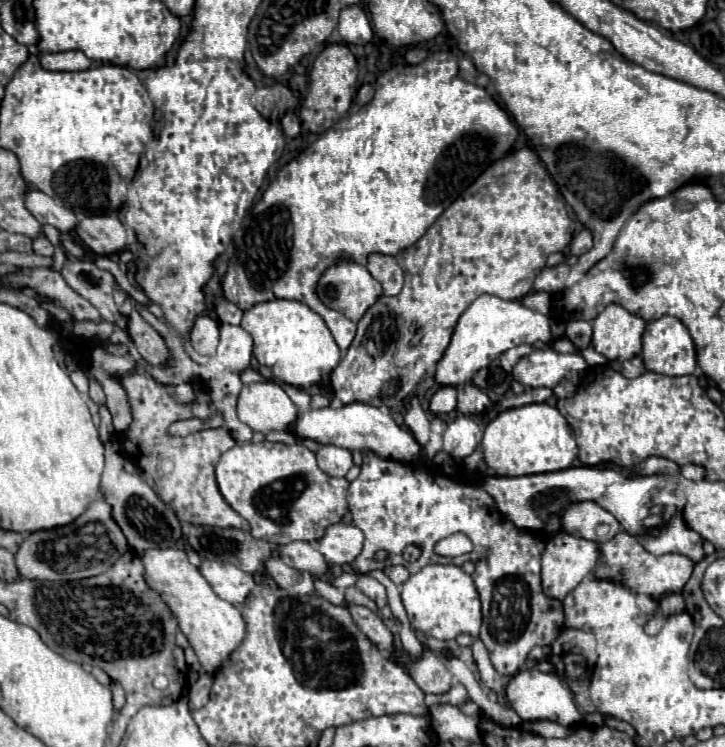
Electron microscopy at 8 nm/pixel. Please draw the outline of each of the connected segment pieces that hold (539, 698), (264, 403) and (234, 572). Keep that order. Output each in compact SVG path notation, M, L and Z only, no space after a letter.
M538 669L516 673L506 687L506 699L510 701L510 707L516 711L516 715L522 721L546 721L548 719L564 727L572 727L582 721L582 715L576 709L576 703L572 699L572 691L554 673L542 673Z
M250 383L244 385L236 415L242 423L250 425L252 431L268 433L272 429L290 429L296 421L296 405L276 383Z
M204 559L200 563L198 571L208 581L212 591L220 599L224 599L224 601L228 601L232 605L240 605L254 587L252 577L248 573L240 571L232 563L220 563L220 561Z

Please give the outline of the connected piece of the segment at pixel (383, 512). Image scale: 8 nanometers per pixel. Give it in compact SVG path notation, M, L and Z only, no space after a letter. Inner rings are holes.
M372 451L364 455L360 475L348 487L348 509L352 513L352 523L366 537L360 555L352 563L358 573L370 573L374 569L384 569L386 565L404 565L410 573L418 573L424 565L430 563L452 563L458 567L466 561L476 563L486 555L490 547L490 527L504 519L496 509L494 499L470 479L464 481L456 477L448 479L446 475L428 475L412 463L380 459ZM458 531L472 539L474 551L454 559L438 557L434 553L434 545ZM408 545L416 545L422 551L414 563L402 559L402 551ZM378 551L386 551L388 557L376 559Z

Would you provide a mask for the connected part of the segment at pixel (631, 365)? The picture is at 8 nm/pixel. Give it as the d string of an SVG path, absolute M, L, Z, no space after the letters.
M632 357L632 359L628 359L628 361L624 361L622 363L622 369L620 369L620 373L624 375L624 377L638 377L638 375L642 375L646 369L644 369L644 363L642 363L642 357Z

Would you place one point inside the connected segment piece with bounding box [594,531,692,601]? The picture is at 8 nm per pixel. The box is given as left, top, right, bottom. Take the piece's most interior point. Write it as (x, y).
(624, 561)

